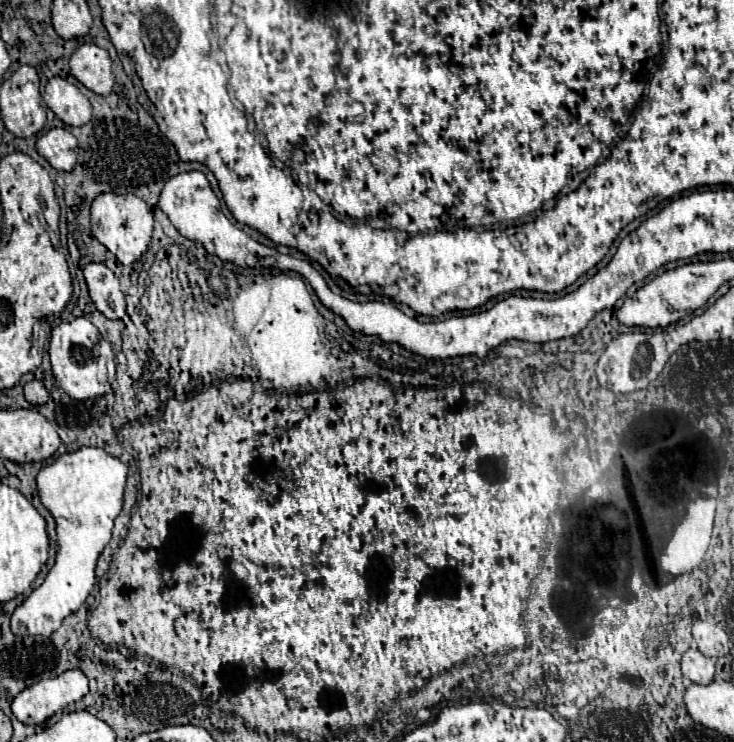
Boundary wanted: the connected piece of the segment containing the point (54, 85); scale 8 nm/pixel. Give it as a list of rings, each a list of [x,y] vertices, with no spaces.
[[[60,76],[48,80],[42,98],[46,106],[68,126],[84,126],[92,116],[88,98],[74,84]]]

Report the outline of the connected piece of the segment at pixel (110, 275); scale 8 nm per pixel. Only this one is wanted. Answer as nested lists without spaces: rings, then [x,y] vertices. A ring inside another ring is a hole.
[[[88,264],[84,268],[84,278],[90,290],[90,298],[94,306],[108,320],[126,318],[126,294],[120,290],[120,282],[114,272],[106,264]]]

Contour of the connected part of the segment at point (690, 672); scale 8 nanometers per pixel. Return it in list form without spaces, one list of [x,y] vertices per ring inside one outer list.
[[[690,648],[682,656],[682,674],[696,684],[710,684],[714,680],[714,662],[714,658],[702,656],[702,652]]]

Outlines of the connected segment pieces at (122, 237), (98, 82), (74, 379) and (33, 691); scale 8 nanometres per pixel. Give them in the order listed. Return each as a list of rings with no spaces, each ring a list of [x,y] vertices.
[[[102,194],[92,202],[92,232],[94,236],[122,262],[122,264],[132,264],[136,262],[142,254],[146,254],[150,240],[152,240],[152,228],[154,220],[152,214],[146,206],[144,200],[140,200],[134,194]]]
[[[82,44],[70,58],[70,70],[78,82],[88,90],[108,96],[114,86],[112,60],[106,50],[96,44]]]
[[[74,318],[72,322],[62,322],[60,326],[56,326],[52,330],[52,338],[49,342],[48,354],[50,360],[52,360],[52,372],[54,372],[54,380],[56,384],[74,400],[88,400],[88,398],[98,398],[98,396],[104,396],[108,394],[112,388],[108,384],[108,378],[106,378],[106,360],[114,358],[114,352],[112,352],[112,344],[108,340],[102,338],[102,334],[98,332],[98,328],[86,320],[86,318]]]
[[[66,670],[64,674],[40,680],[38,684],[22,690],[14,702],[14,716],[28,726],[44,724],[52,714],[64,710],[68,704],[82,700],[88,694],[88,678],[82,670]]]

